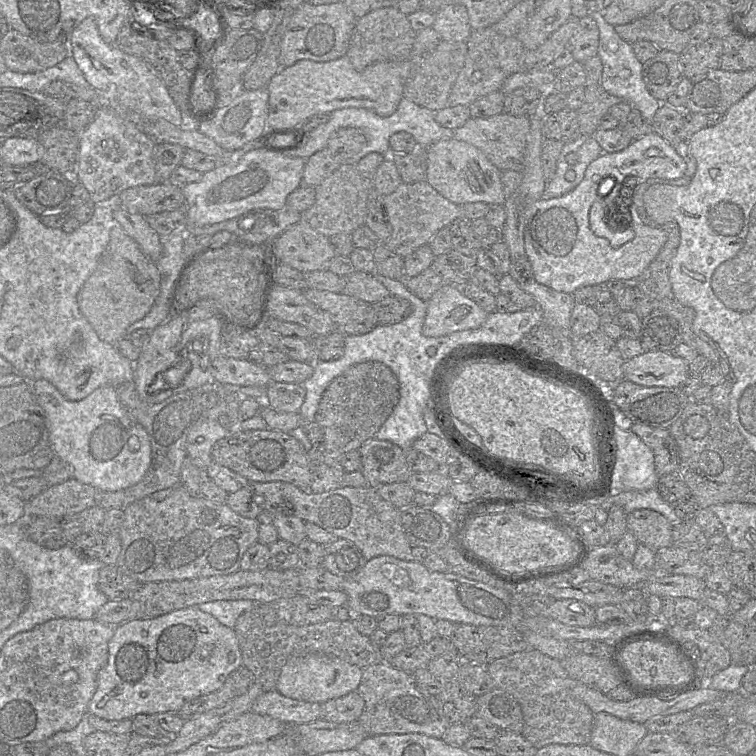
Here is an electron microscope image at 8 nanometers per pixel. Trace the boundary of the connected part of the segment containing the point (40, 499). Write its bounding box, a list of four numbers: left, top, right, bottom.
[26,478,96,517]

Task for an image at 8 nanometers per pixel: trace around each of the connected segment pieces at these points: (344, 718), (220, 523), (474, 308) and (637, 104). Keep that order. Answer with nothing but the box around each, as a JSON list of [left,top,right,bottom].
[[321,691,365,723],[116,485,258,584],[423,284,488,337],[591,11,662,122]]

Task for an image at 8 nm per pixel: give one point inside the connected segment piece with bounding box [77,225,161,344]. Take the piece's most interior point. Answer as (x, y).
(126, 283)

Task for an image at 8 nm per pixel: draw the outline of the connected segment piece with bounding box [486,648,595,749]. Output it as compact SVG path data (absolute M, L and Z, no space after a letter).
M534 648L517 652L497 659L486 665L494 687L510 693L520 704L524 729L522 735L537 749L550 744L588 745L590 744L595 714L591 709L574 695L574 687L583 684L574 680L562 666L562 663Z

